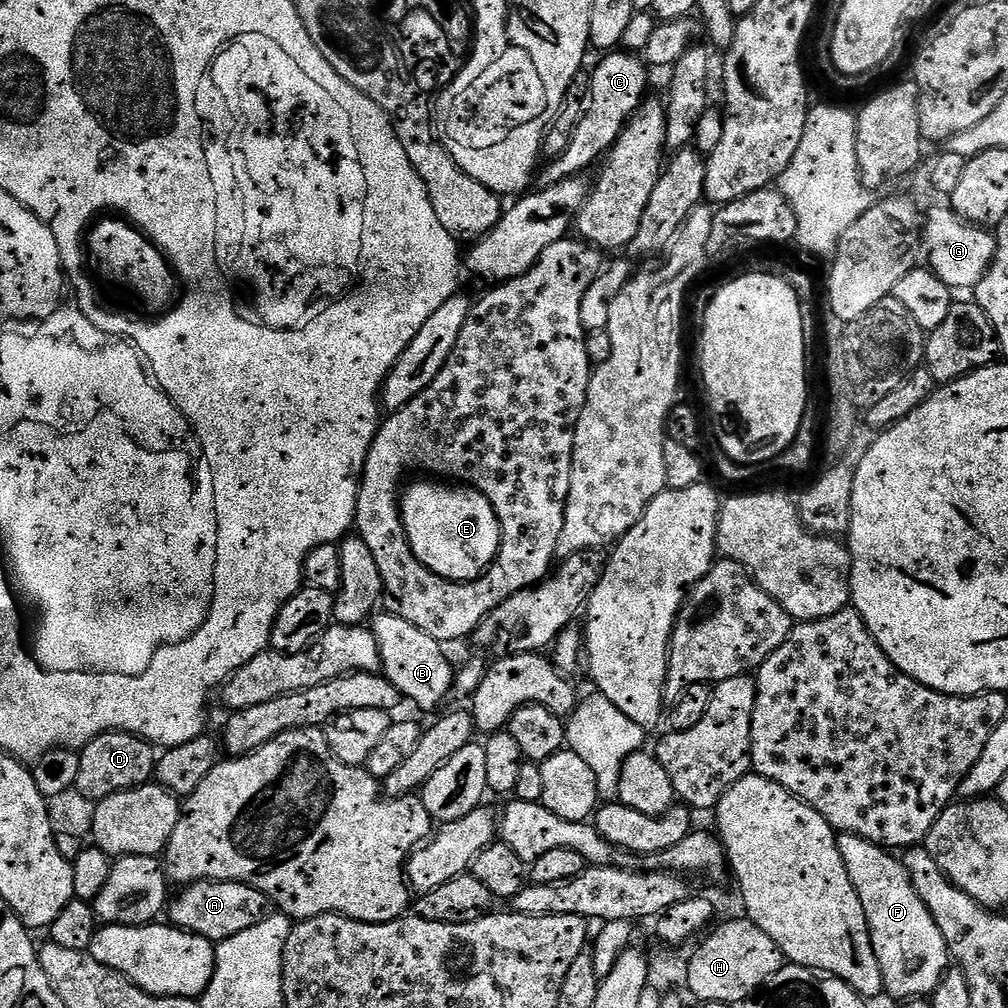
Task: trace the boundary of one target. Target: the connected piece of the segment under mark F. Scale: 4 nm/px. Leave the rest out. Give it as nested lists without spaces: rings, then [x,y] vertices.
[[[841,833],[837,840],[842,862],[846,862],[846,874],[850,874],[850,882],[854,882],[854,890],[858,890],[858,902],[862,902],[862,910],[866,914],[874,954],[882,970],[884,992],[892,995],[897,1002],[931,997],[932,991],[950,967],[950,953],[942,938],[942,930],[938,930],[934,918],[930,918],[930,910],[926,910],[922,898],[918,898],[903,859],[858,835]]]

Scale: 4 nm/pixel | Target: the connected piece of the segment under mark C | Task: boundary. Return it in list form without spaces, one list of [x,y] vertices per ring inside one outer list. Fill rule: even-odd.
[[[613,50],[601,60],[604,61],[596,69],[591,69],[586,107],[572,131],[570,146],[566,146],[561,156],[549,159],[545,168],[543,165],[538,176],[541,185],[557,184],[570,176],[585,173],[592,163],[595,165],[613,148],[624,125],[631,120],[645,99],[650,68],[639,55],[627,50]]]

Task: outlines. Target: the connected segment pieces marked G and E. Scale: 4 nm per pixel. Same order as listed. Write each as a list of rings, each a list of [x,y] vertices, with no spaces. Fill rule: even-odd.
[[[951,207],[936,208],[922,224],[922,244],[926,249],[926,260],[933,272],[947,282],[953,290],[959,288],[975,289],[980,280],[992,265],[992,255],[996,249],[996,241],[991,231],[983,227],[965,222],[952,211]]]
[[[428,482],[432,484],[412,484],[409,483],[407,487],[403,489],[400,497],[400,517],[404,523],[404,529],[406,530],[406,538],[410,542],[410,546],[414,550],[414,554],[420,562],[422,562],[427,568],[434,574],[438,574],[442,578],[447,580],[475,580],[485,568],[489,568],[492,561],[497,559],[501,555],[500,551],[500,523],[496,517],[497,505],[491,504],[489,497],[483,492],[476,491],[471,486],[453,486],[448,482]]]

